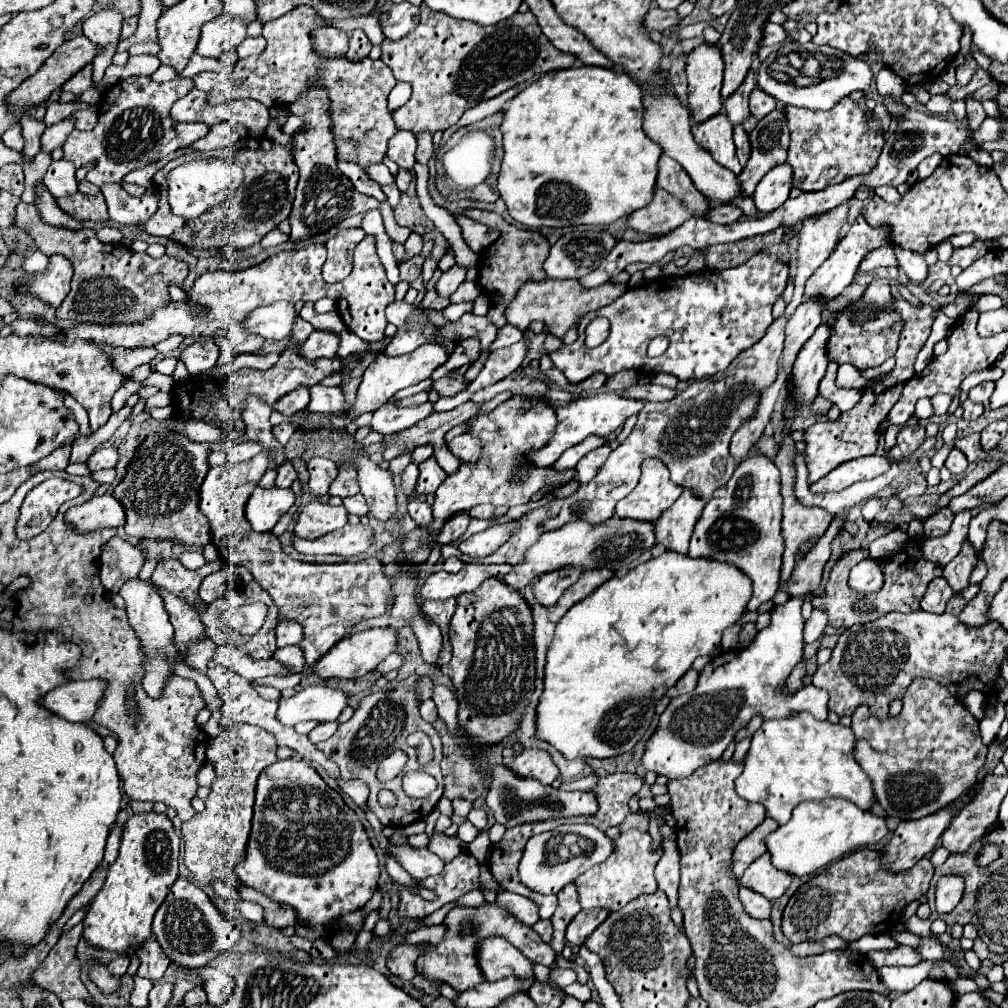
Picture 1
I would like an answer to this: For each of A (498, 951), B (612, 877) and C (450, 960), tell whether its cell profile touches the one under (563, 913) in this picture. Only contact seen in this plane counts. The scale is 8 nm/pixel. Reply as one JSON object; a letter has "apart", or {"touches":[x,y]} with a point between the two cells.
{"A":"apart","B":{"touches":[577,895]},"C":{"touches":[553,950]}}

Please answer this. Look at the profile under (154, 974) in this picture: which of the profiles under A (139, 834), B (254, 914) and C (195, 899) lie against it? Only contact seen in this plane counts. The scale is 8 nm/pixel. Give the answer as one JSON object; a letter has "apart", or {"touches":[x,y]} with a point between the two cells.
{"A":{"touches":[144,943]},"B":"apart","C":{"touches":[160,947]}}

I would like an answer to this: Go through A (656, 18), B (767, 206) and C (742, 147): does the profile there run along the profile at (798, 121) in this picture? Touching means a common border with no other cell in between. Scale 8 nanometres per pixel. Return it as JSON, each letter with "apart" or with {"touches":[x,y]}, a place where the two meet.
{"A":"apart","B":{"touches":[791,172]},"C":"apart"}

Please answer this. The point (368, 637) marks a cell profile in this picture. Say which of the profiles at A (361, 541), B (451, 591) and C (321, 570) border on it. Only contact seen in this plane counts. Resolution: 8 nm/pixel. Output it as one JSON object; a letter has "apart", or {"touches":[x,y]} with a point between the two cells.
{"A":"apart","B":"apart","C":{"touches":[331,647]}}

